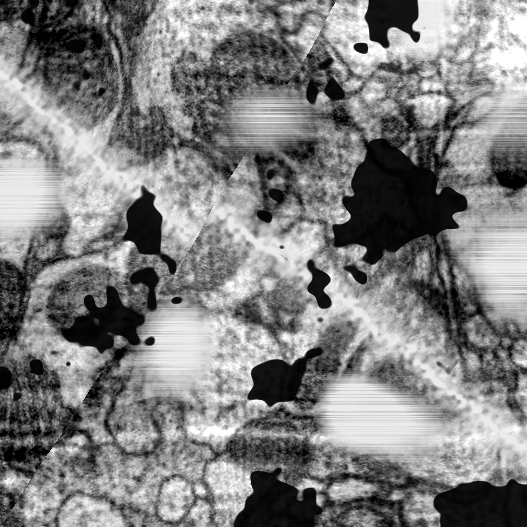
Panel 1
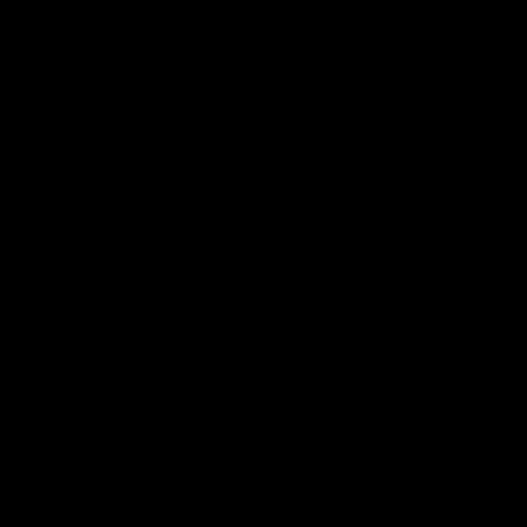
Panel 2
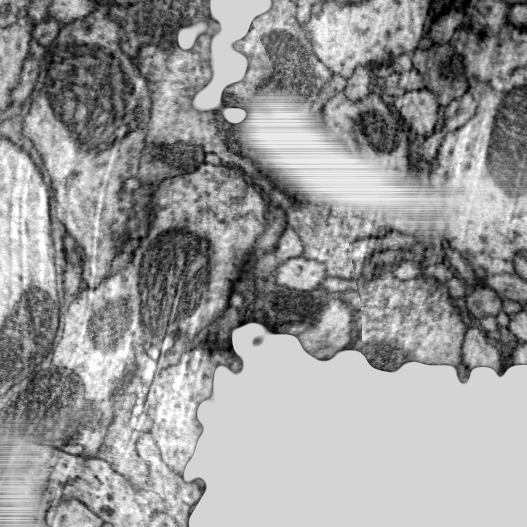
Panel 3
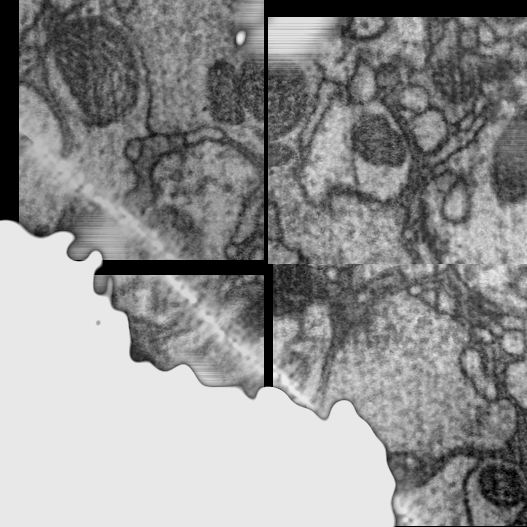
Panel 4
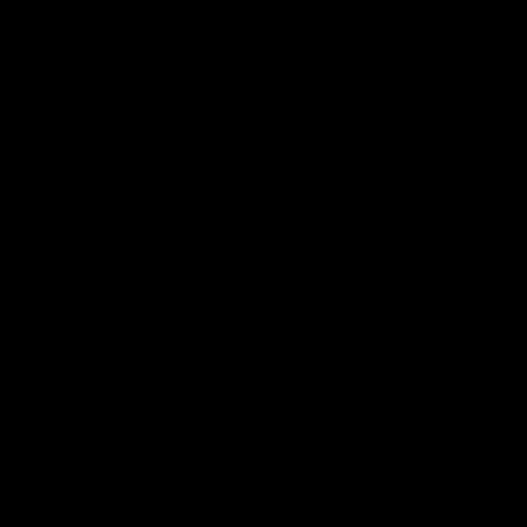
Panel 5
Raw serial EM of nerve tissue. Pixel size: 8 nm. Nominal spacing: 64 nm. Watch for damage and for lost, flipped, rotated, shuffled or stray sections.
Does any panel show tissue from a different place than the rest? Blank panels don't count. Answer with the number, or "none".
none

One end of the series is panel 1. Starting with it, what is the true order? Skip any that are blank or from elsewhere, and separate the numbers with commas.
1, 3, 4

